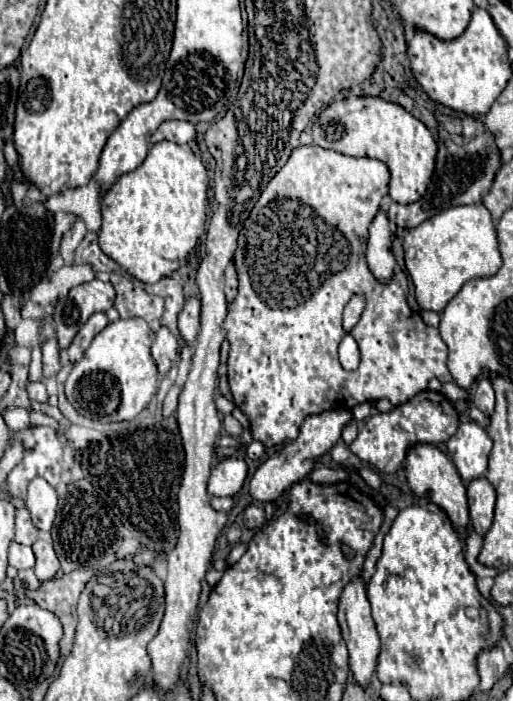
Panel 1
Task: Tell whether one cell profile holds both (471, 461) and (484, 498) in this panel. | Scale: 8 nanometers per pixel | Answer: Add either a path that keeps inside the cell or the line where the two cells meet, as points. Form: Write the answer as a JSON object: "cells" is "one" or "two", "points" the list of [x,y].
{"cells":"two","points":[[466,484],[468,482],[473,481],[473,479],[478,479],[479,477],[486,476]]}

